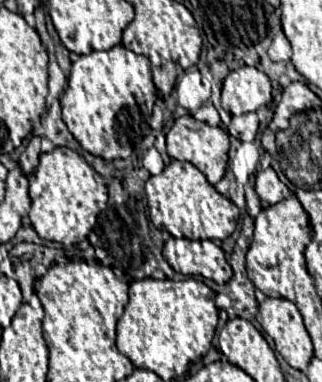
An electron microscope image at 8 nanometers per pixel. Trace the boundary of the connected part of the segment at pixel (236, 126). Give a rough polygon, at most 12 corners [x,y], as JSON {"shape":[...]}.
{"shape":[[255,112],[233,116],[227,131],[253,142],[259,130]]}

